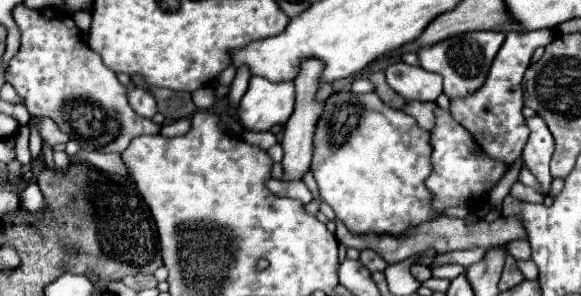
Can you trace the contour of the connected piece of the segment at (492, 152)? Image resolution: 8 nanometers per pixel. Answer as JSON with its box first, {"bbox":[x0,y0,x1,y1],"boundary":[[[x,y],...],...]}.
{"bbox":[450,29,554,167],"boundary":[[[548,29],[542,31],[530,31],[530,33],[518,33],[512,31],[506,35],[506,41],[502,43],[490,73],[488,81],[484,83],[484,89],[478,89],[472,97],[450,101],[450,113],[452,117],[472,133],[476,143],[484,149],[486,155],[496,157],[496,161],[512,167],[520,155],[522,147],[528,139],[528,127],[524,125],[522,115],[522,77],[526,67],[530,65],[530,57],[538,47],[544,47],[554,41],[554,33]]]}

